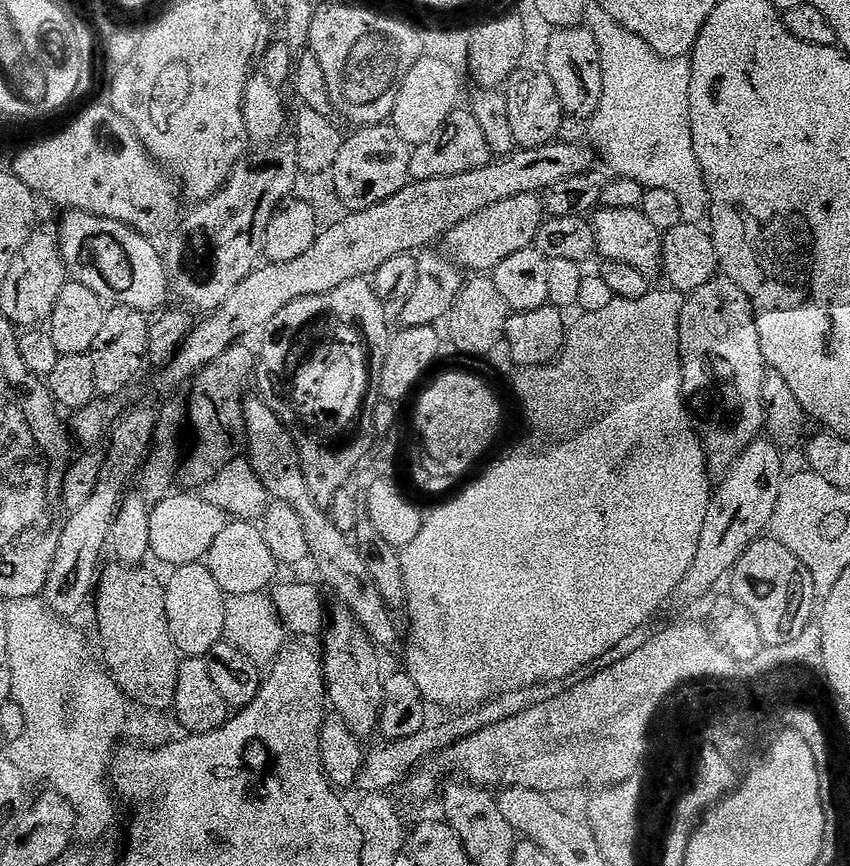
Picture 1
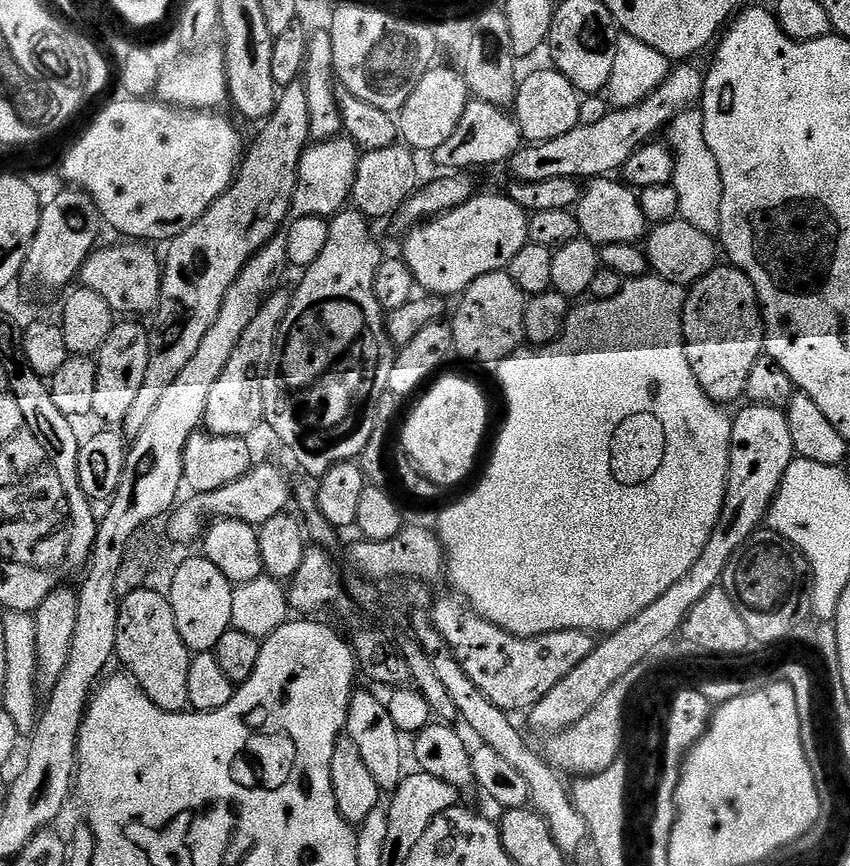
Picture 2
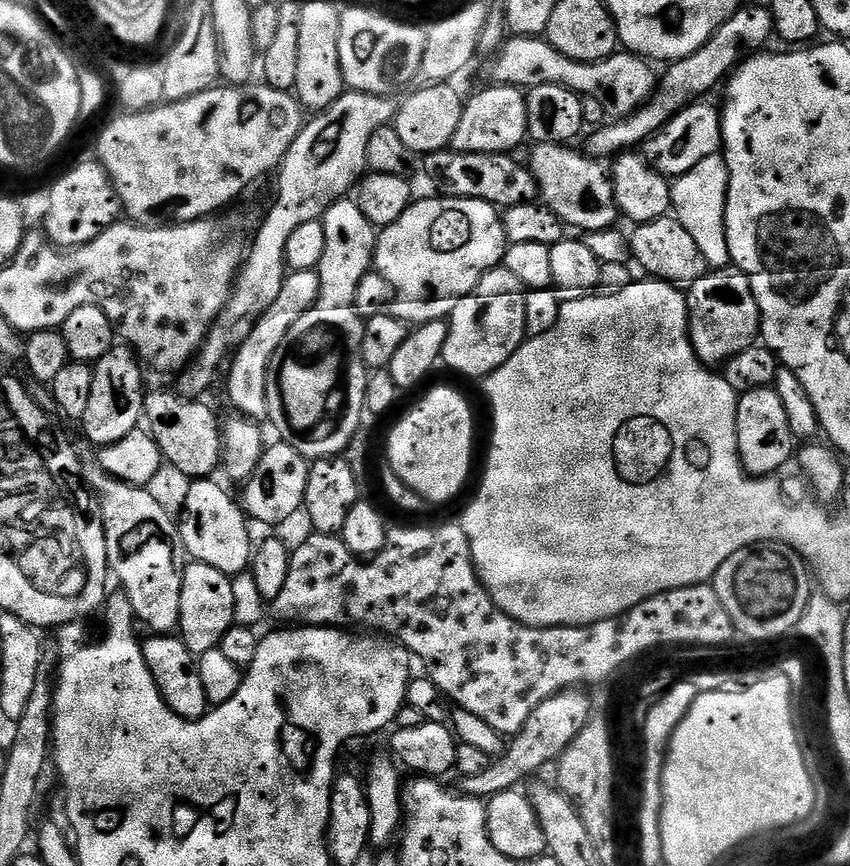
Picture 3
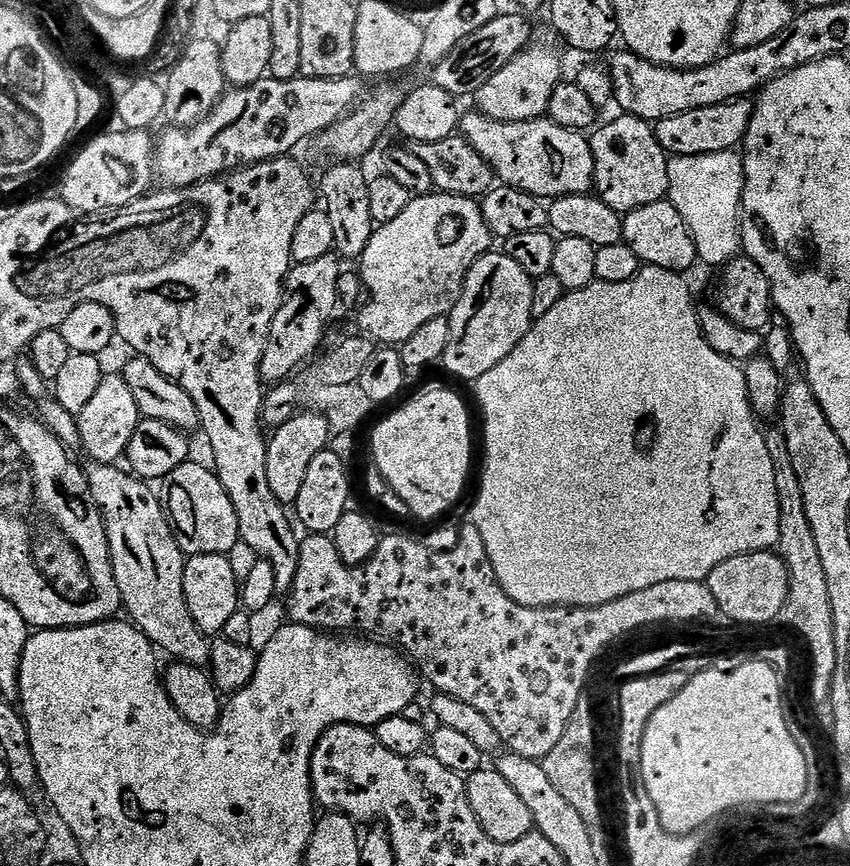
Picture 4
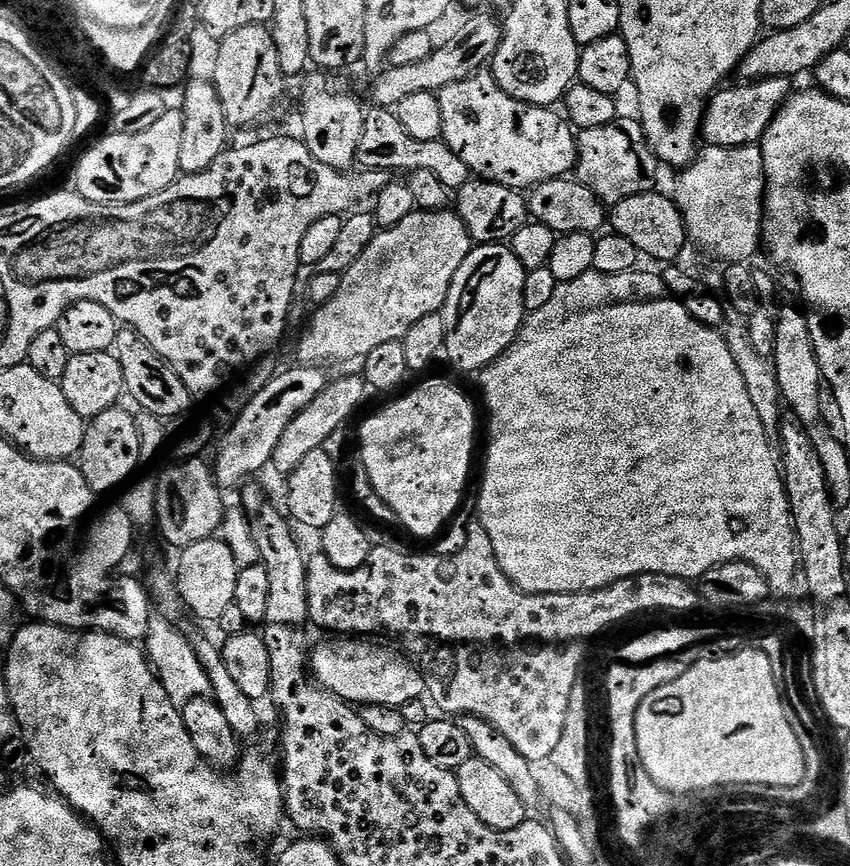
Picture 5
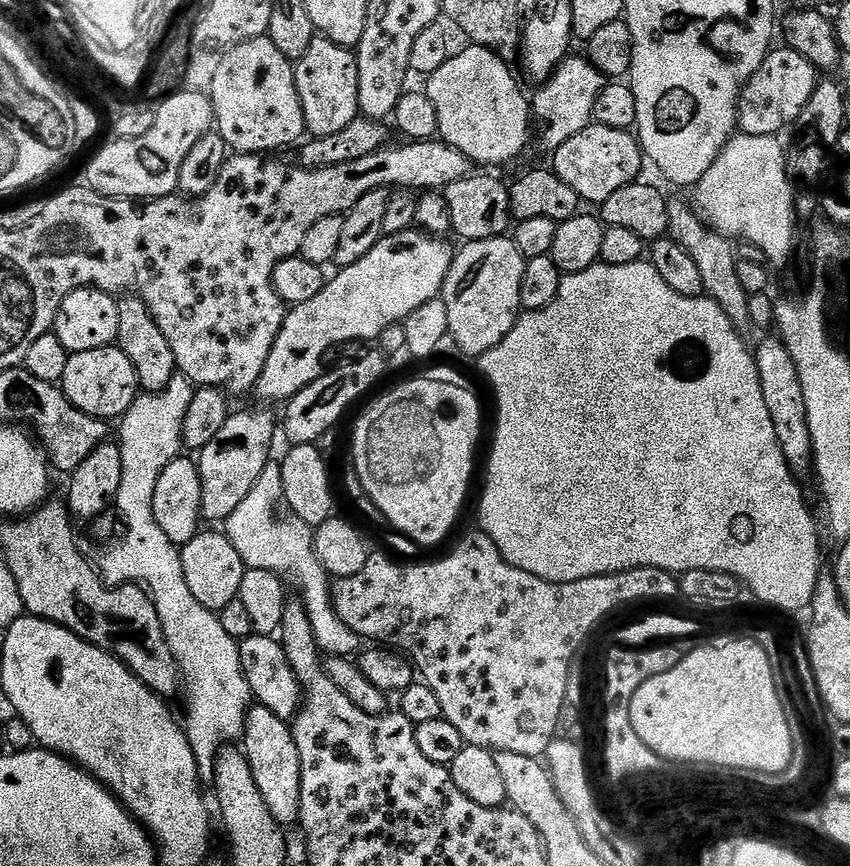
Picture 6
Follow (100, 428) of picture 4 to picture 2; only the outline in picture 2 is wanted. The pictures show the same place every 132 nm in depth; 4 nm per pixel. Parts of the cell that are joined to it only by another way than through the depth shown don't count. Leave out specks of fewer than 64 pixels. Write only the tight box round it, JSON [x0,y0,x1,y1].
[94,323,149,426]

